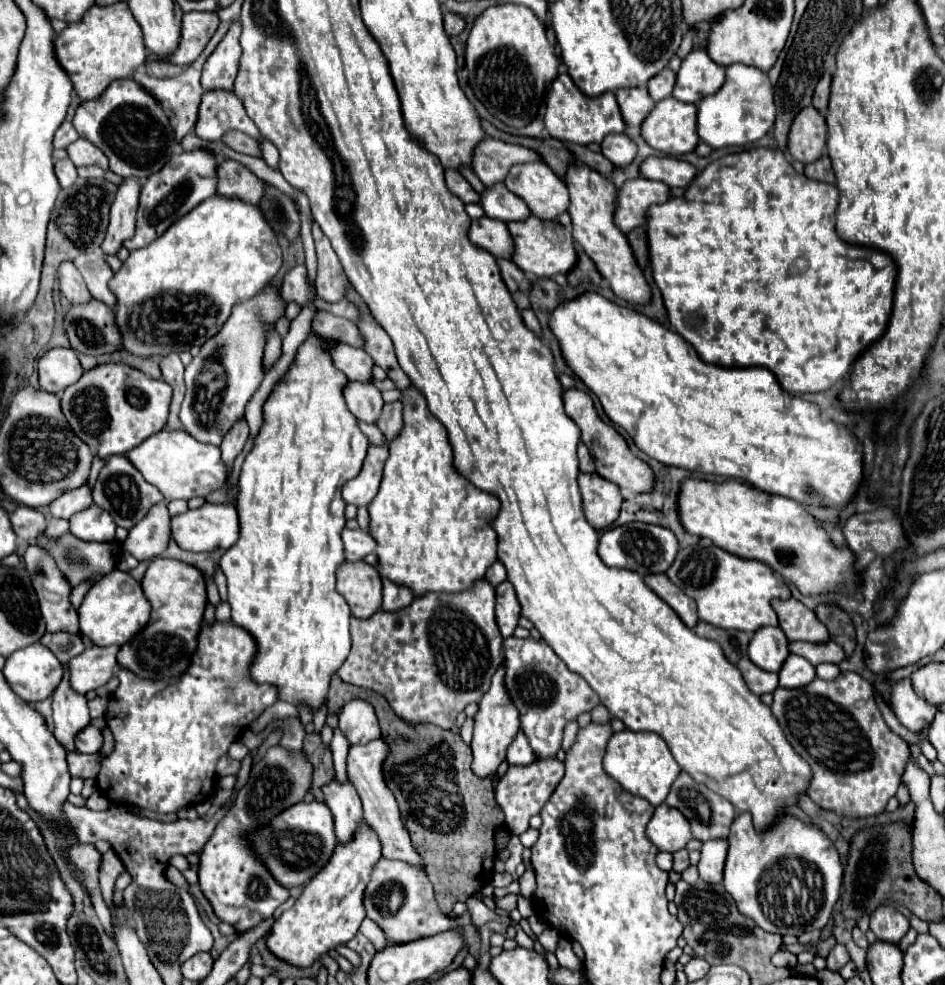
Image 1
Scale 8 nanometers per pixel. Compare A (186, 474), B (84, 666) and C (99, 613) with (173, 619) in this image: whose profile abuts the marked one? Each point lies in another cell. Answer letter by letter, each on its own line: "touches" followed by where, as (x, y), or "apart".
A: apart
B: touches (117, 659)
C: touches (149, 615)

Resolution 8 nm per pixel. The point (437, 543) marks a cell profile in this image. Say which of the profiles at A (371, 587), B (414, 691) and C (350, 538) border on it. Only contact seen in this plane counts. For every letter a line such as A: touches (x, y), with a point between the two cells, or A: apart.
A: touches (378, 570)
B: touches (452, 592)
C: touches (372, 541)

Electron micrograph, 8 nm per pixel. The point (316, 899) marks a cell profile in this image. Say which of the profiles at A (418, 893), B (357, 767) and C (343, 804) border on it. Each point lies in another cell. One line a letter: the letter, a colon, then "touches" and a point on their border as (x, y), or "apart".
A: touches (364, 888)
B: touches (376, 837)
C: touches (353, 837)

